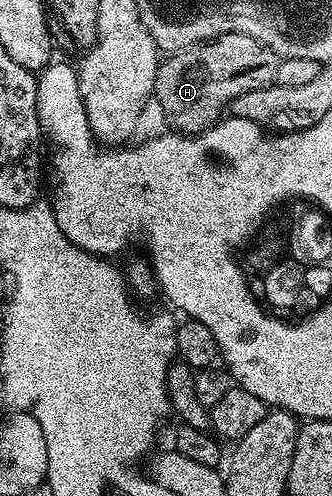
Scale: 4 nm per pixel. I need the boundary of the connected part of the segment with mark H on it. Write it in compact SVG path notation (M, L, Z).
M224 33L192 48L173 52L156 70L155 99L171 127L181 134L199 134L225 115L238 94L267 88L276 79L278 57L274 50L246 33Z

